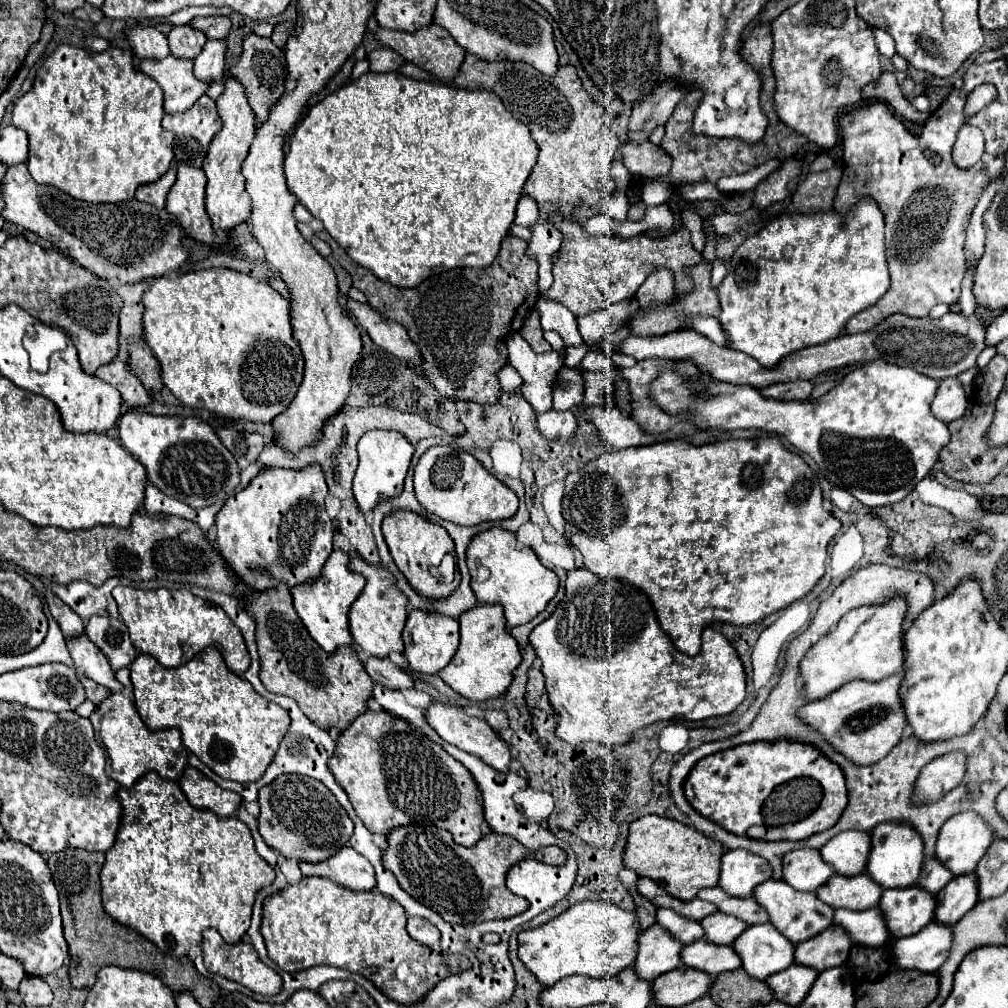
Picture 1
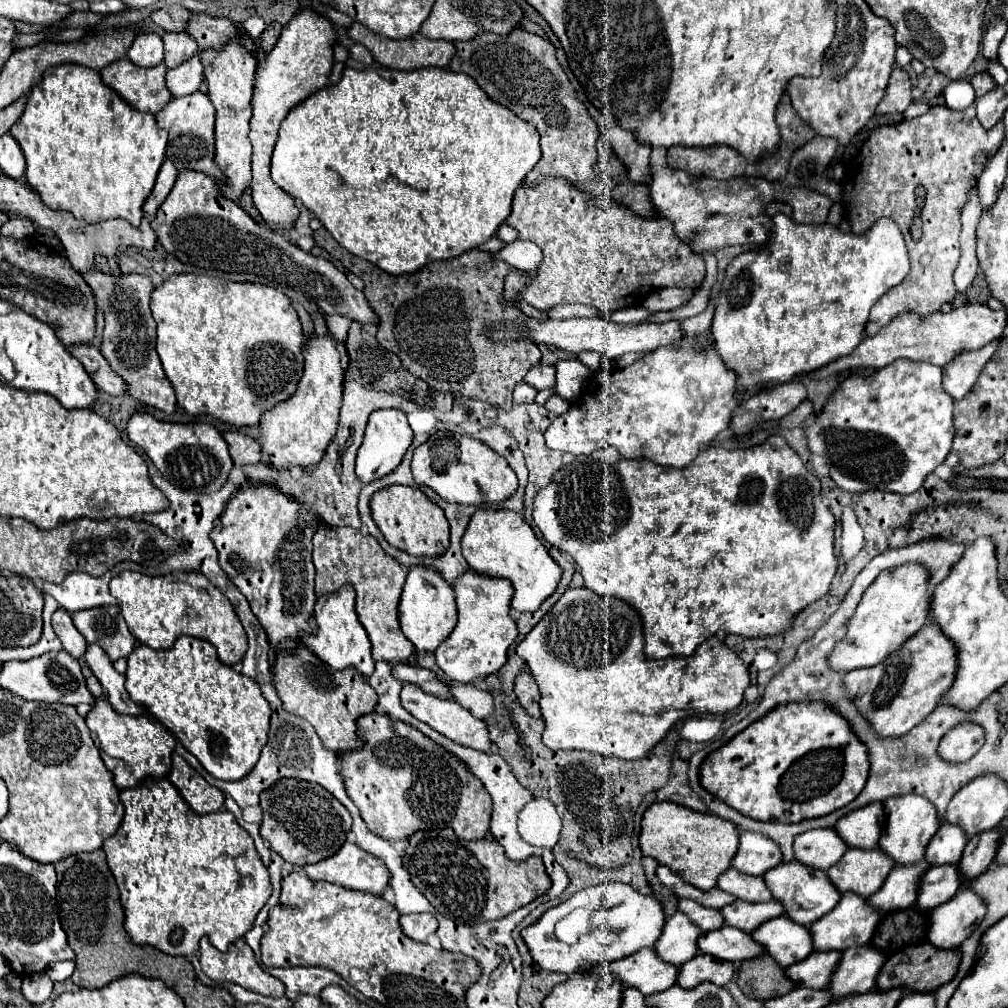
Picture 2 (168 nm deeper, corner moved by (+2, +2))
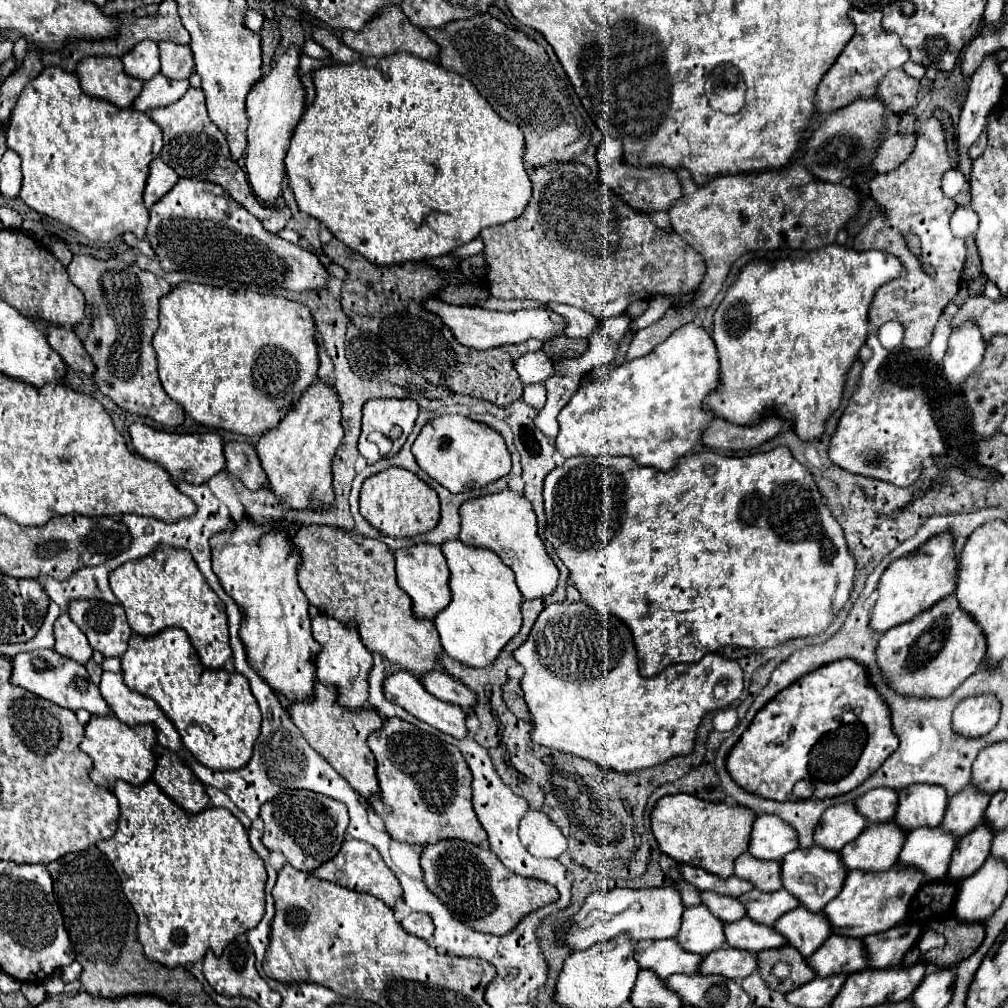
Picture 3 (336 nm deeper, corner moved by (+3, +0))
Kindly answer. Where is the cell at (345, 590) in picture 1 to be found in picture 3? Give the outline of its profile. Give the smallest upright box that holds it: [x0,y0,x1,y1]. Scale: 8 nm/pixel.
[313,615,373,711]

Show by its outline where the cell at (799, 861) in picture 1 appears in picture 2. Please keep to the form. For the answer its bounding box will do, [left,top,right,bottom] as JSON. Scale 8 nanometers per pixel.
[794,829,846,871]

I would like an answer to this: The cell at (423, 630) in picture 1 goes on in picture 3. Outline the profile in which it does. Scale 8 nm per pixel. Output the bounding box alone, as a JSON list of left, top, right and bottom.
[397,543,449,619]

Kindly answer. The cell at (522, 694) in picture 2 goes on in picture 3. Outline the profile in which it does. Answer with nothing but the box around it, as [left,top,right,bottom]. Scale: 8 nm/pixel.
[503,681,529,721]

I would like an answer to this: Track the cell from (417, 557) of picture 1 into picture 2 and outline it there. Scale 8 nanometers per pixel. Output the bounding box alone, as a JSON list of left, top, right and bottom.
[372,485,450,557]

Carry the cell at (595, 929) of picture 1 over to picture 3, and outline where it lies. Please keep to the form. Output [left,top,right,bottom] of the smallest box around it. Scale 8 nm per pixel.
[557,887,685,951]

